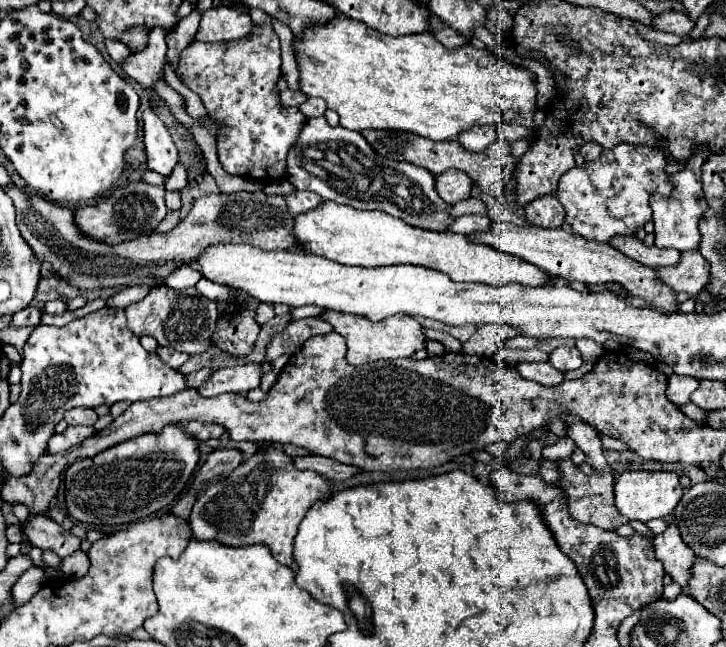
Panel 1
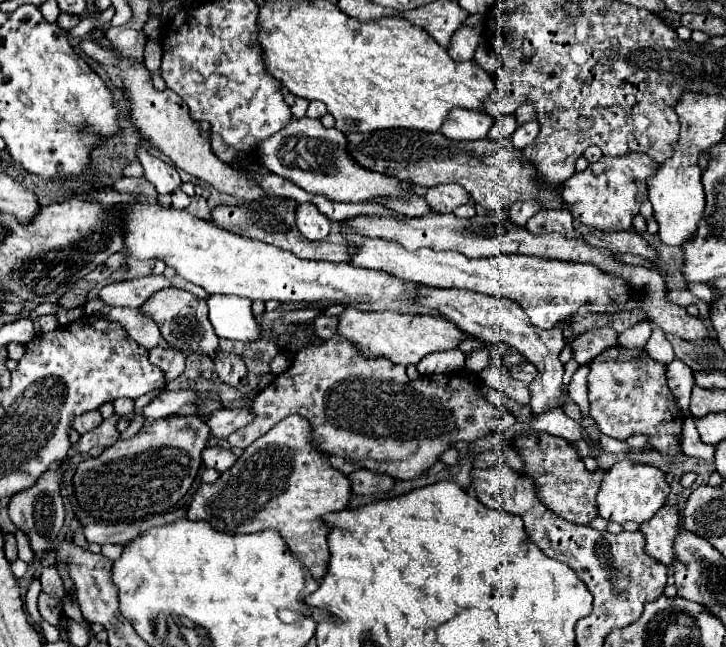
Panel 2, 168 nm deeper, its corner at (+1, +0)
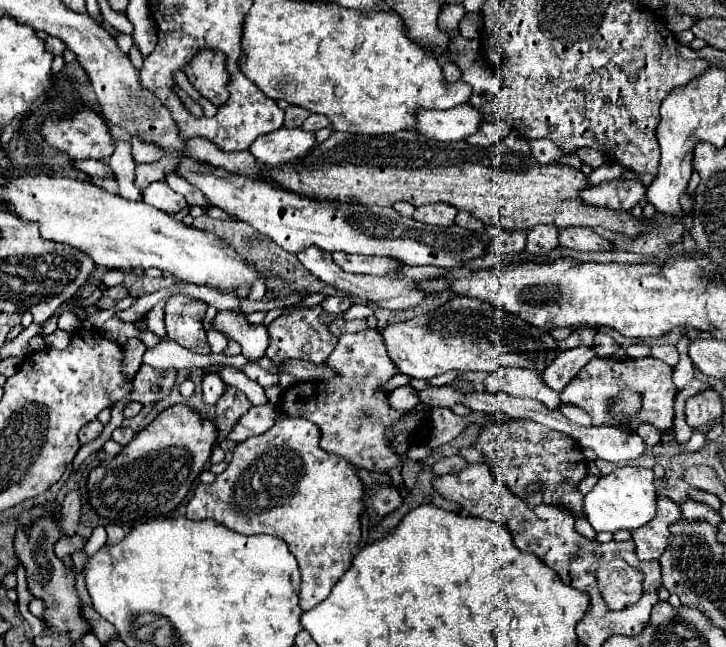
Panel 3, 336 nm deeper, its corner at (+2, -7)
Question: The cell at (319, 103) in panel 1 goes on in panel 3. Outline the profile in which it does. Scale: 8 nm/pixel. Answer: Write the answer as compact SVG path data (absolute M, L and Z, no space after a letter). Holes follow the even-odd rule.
M310 114L310 116L304 120L304 124L302 124L302 128L310 130L310 132L316 132L316 130L326 128L326 126L330 126L330 122L328 122L328 118L322 116L322 114Z

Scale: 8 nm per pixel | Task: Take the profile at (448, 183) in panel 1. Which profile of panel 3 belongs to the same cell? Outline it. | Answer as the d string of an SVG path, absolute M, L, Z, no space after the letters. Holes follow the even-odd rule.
M436 202L436 204L426 204L416 208L414 212L414 220L424 222L424 224L440 224L440 226L450 226L454 224L458 210L446 202Z

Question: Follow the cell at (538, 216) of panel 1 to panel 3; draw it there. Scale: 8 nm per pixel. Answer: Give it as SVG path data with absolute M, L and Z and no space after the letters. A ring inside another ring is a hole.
M538 224L526 236L526 250L532 254L546 254L558 246L558 232L560 228L552 224Z

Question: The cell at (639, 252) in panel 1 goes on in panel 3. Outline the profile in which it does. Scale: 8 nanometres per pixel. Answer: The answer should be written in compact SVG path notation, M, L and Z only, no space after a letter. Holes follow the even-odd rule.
M564 228L560 232L560 246L576 252L612 252L614 244L598 236L592 228Z

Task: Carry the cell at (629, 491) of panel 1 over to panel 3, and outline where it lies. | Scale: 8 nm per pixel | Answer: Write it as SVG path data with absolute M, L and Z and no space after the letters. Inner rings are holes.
M620 466L614 472L602 476L598 484L584 496L584 512L588 522L596 532L616 532L616 530L636 530L644 524L648 524L656 516L656 486L654 486L654 472L652 468L642 466Z

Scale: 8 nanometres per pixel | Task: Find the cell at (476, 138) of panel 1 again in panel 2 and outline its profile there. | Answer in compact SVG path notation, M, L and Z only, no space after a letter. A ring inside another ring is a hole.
M455 107L453 113L445 117L441 133L455 141L473 141L473 139L485 139L491 127L493 119L489 113Z

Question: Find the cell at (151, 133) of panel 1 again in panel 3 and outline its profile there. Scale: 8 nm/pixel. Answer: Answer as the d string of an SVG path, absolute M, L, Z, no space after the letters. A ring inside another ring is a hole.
M152 182L144 192L144 202L158 208L158 210L164 210L166 214L176 214L180 212L184 206L186 206L186 200L182 194L174 192L166 182Z

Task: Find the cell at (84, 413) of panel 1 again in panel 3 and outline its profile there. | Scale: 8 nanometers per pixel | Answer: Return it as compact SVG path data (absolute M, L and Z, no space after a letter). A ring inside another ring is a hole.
M92 420L92 422L88 422L82 430L80 430L80 444L88 444L88 442L92 442L94 438L98 438L100 436L100 432L102 432L102 424L100 424L100 420Z

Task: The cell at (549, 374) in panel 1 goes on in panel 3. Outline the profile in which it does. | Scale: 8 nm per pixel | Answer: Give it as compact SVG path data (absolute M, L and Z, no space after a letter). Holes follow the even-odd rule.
M498 368L486 380L488 392L506 392L518 398L540 400L550 410L556 410L560 404L560 394L552 390L538 372L524 368Z

